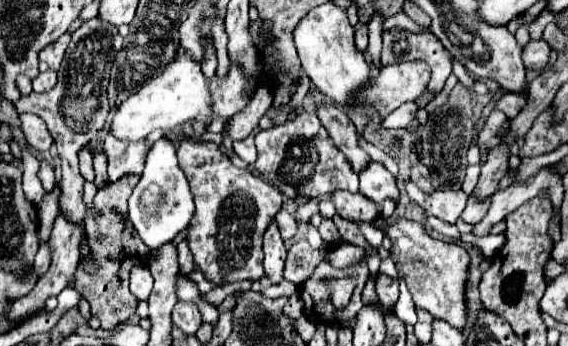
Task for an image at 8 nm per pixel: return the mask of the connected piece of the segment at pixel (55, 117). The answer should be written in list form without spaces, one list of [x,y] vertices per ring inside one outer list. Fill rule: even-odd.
[[[98,16],[84,22],[72,36],[70,48],[58,70],[58,84],[46,94],[32,92],[30,96],[22,96],[16,102],[16,110],[20,114],[22,110],[32,112],[48,124],[48,130],[58,146],[58,156],[62,160],[60,206],[68,212],[72,222],[82,222],[86,214],[86,202],[82,192],[84,178],[78,170],[78,150],[86,142],[94,140],[98,132],[104,128],[104,122],[110,110],[108,98],[106,98],[108,76],[116,54],[122,50],[122,42],[124,38],[118,34],[116,26],[110,26],[110,22],[102,22]]]

